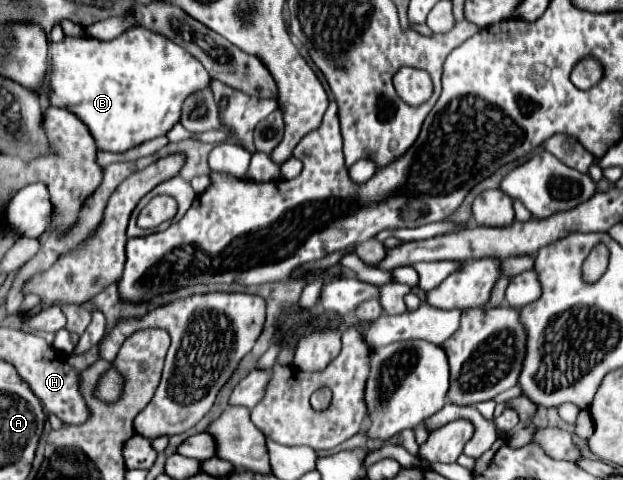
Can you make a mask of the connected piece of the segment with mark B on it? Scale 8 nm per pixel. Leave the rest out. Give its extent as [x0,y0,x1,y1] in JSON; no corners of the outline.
[49,27,211,153]

